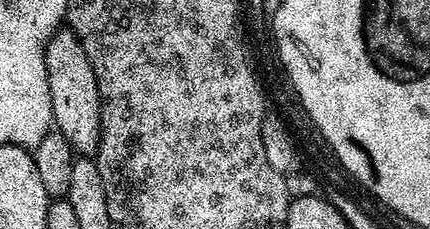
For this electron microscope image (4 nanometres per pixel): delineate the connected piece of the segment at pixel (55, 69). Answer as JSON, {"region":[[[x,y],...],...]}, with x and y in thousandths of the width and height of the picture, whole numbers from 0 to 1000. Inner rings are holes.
{"region":[[[137,131],[126,144],[107,205],[107,319],[126,502],[123,555],[142,576],[174,668],[200,690],[216,686],[237,581],[237,415],[214,271],[205,262],[205,236],[174,140]]]}

